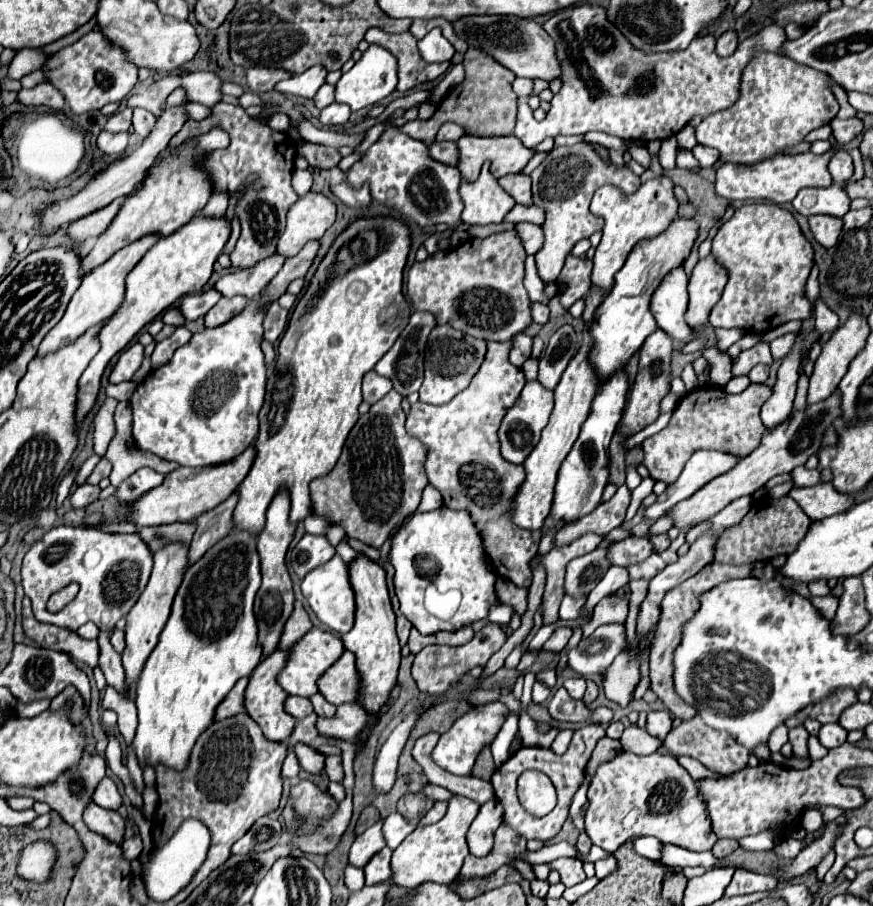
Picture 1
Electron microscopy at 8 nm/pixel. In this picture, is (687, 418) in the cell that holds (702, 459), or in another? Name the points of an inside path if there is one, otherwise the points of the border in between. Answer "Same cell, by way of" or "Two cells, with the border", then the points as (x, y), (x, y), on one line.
Two cells, with the border (669, 485), (673, 484), (681, 475), (685, 464), (697, 450), (719, 451), (739, 457), (740, 459)

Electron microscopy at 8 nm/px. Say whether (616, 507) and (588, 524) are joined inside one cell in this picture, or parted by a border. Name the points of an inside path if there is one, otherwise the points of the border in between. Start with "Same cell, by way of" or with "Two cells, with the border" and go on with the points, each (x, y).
Same cell, by way of (600, 512)

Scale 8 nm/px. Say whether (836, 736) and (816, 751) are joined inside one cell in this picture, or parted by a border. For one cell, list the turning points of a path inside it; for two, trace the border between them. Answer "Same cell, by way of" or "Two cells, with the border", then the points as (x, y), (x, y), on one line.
Two cells, with the border (817, 736), (819, 742), (825, 748), (828, 748), (828, 750)

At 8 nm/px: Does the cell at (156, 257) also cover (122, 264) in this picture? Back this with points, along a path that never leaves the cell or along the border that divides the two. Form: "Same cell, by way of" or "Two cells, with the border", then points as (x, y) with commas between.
Two cells, with the border (104, 322), (123, 305), (125, 301), (126, 279), (131, 270), (137, 266), (143, 259), (143, 256), (162, 237)

